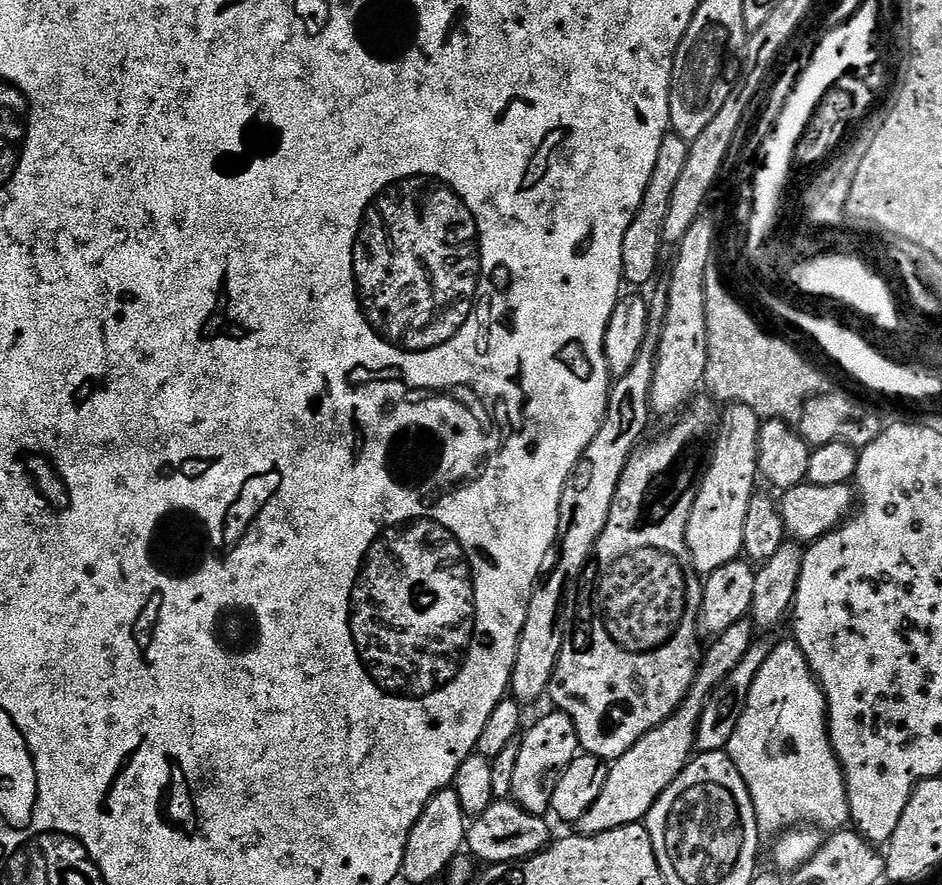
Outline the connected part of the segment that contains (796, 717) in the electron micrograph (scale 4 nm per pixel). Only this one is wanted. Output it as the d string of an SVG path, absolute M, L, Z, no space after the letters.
M777 643L762 670L758 670L746 710L742 714L742 722L738 722L738 730L734 730L734 738L730 738L726 751L750 790L761 837L776 838L785 830L797 826L840 830L849 823L844 772L828 737L828 703L824 701L819 680L813 676L812 668L796 643Z

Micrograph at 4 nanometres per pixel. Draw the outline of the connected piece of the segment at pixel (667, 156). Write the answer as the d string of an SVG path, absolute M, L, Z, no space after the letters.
M669 131L662 138L662 150L658 150L658 162L654 162L654 174L650 174L650 186L646 186L642 206L636 211L622 242L622 270L627 283L648 284L656 276L656 255L662 249L666 214L674 186L678 186L678 178L686 167L688 145L689 141L682 139L677 132Z

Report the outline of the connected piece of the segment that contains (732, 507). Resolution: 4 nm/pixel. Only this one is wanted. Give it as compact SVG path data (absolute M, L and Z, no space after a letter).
M728 404L723 409L720 430L686 526L686 542L697 573L707 574L726 566L731 560L741 559L746 510L757 491L761 423L761 416L745 404Z

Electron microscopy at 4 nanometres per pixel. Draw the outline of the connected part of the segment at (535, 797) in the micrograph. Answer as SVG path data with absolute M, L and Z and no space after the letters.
M552 710L549 716L542 717L528 733L525 731L519 737L519 742L511 799L521 804L530 814L544 816L551 809L554 786L558 786L558 778L562 778L566 766L570 766L570 762L581 751L574 722L570 722L565 712Z

